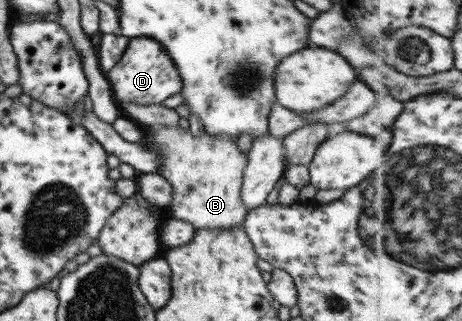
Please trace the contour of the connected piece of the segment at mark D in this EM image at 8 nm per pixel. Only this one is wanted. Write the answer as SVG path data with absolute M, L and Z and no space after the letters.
M148 36L129 39L128 46L120 61L105 73L111 84L116 101L134 102L134 104L161 104L164 99L174 96L182 89L182 78L158 40Z

